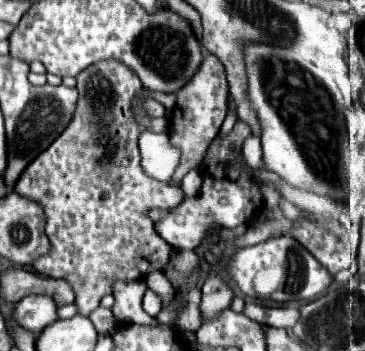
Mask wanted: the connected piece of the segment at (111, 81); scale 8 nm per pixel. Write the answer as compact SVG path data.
M100 61L96 65L90 65L76 77L76 81L78 103L72 121L62 131L62 135L46 151L42 151L40 157L36 157L28 165L28 169L24 169L24 173L20 175L20 183L16 183L16 193L38 201L48 217L46 235L50 239L50 251L38 257L32 267L40 275L68 281L74 287L80 315L86 317L100 305L100 299L104 295L112 295L112 287L116 281L140 281L150 273L160 271L172 283L174 297L182 299L184 303L182 311L178 311L174 319L174 325L182 331L196 333L202 327L198 309L200 289L196 289L200 267L196 267L190 275L182 275L172 265L178 251L156 235L156 231L152 229L152 221L146 215L150 209L174 209L182 203L184 193L178 185L152 179L140 165L138 139L148 129L134 117L132 105L140 101L138 97L142 83L126 65L118 65L118 61Z

